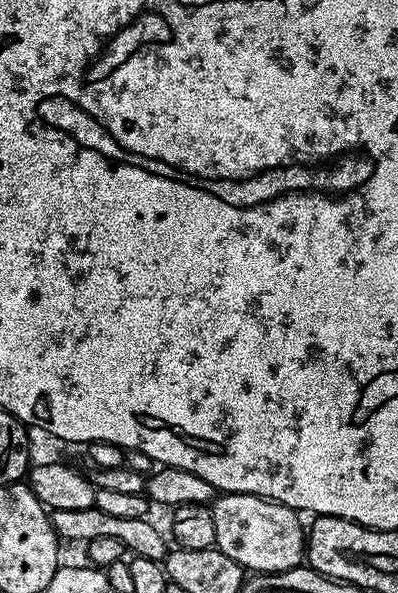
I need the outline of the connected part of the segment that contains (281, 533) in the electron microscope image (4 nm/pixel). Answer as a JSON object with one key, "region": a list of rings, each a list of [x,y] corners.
{"region":[[[238,491],[221,493],[214,498],[211,510],[215,517],[215,546],[218,551],[227,553],[231,561],[244,567],[249,573],[272,573],[290,571],[302,566],[307,559],[307,527],[301,524],[302,516],[293,508],[264,499],[261,495],[244,495]]]}

